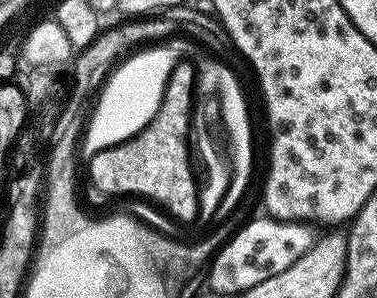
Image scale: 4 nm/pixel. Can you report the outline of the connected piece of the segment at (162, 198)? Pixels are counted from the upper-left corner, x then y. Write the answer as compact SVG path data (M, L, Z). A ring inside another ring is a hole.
M192 60L178 62L167 79L166 90L155 117L151 119L141 133L133 138L119 143L117 146L107 147L99 151L87 161L89 177L93 185L101 193L134 193L137 199L148 199L156 203L170 218L178 217L181 221L196 222L198 206L198 178L193 178L193 169L189 166L191 161L191 145L187 138L191 133L191 122L195 112L193 105L193 89L198 88L198 74Z

